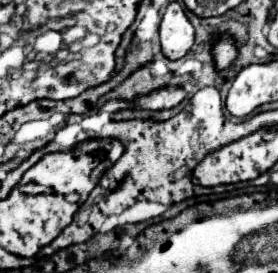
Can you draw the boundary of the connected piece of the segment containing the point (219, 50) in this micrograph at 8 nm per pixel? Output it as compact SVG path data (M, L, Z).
M222 35L220 41L214 45L214 59L216 59L216 67L218 69L226 69L234 59L236 59L236 47L234 41L228 35Z

